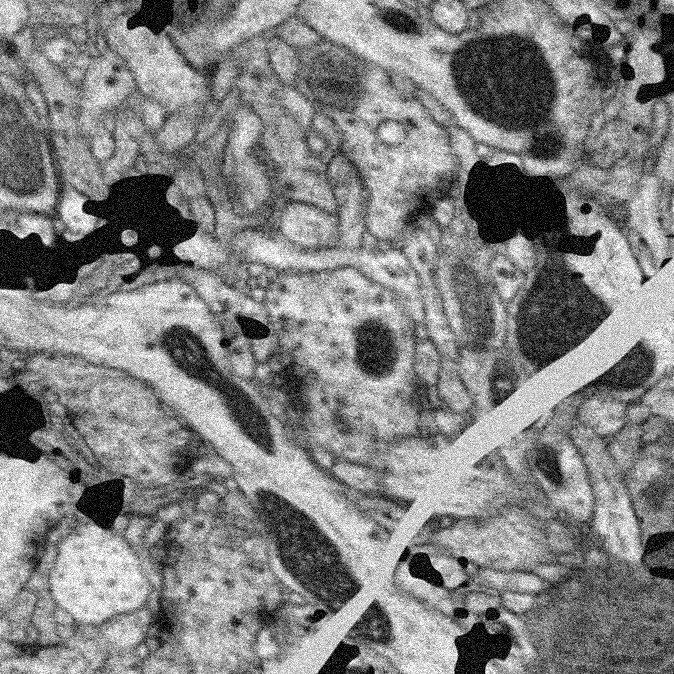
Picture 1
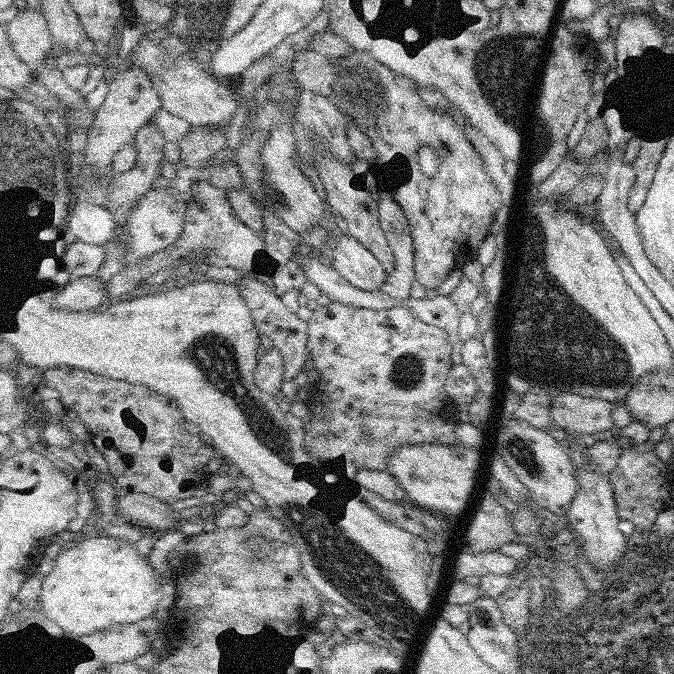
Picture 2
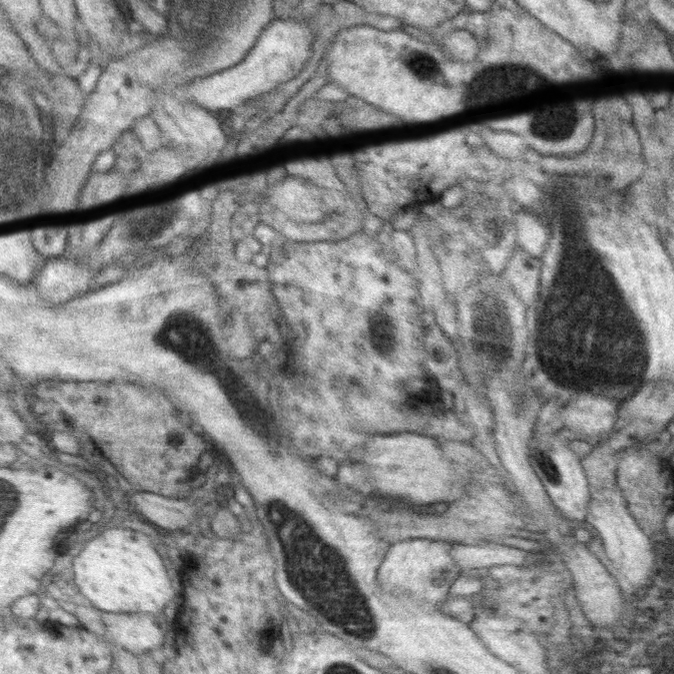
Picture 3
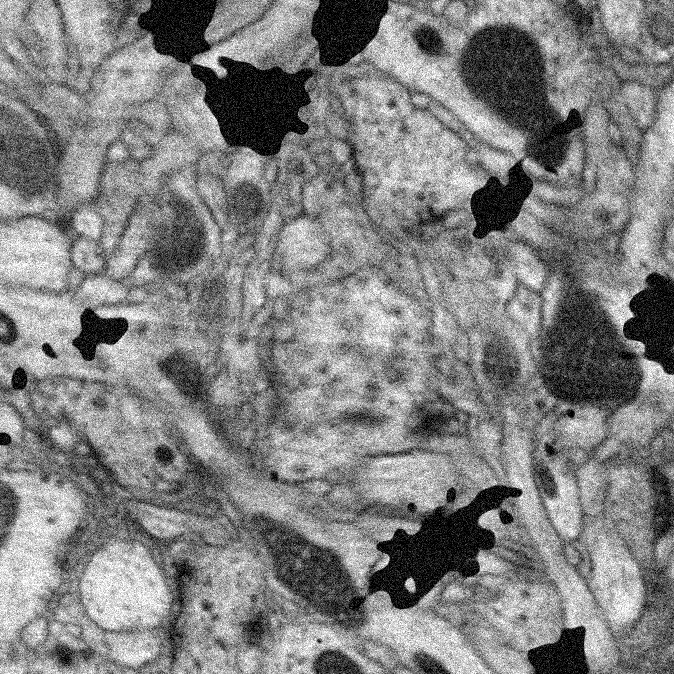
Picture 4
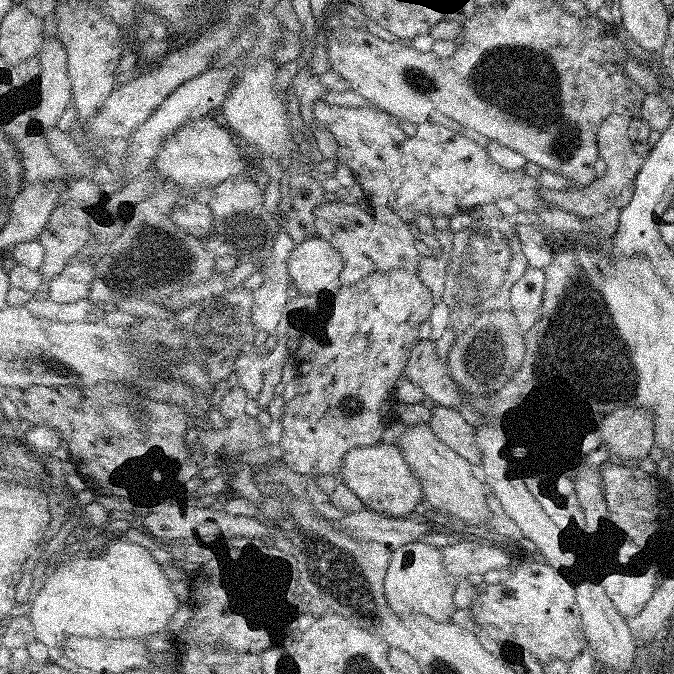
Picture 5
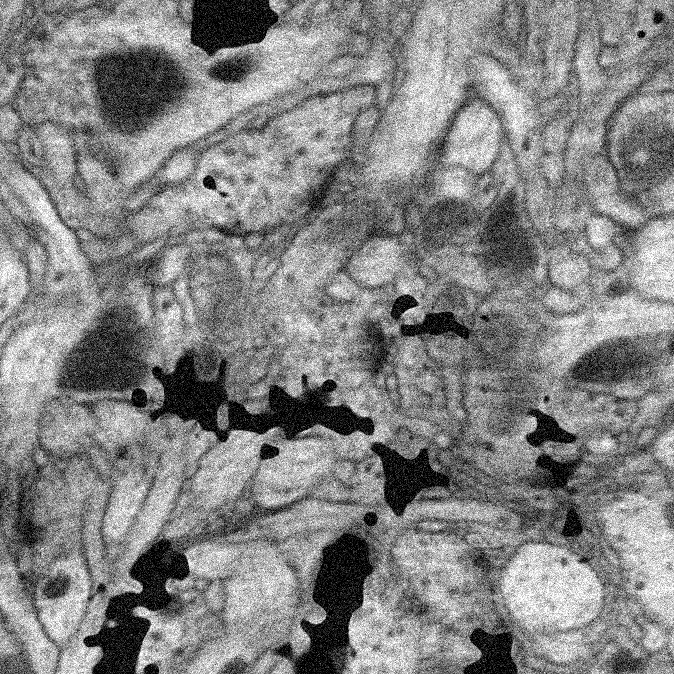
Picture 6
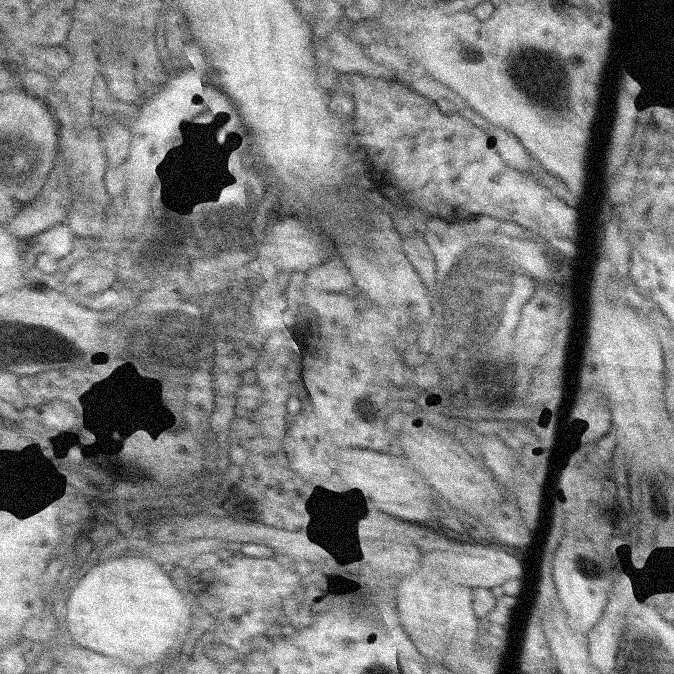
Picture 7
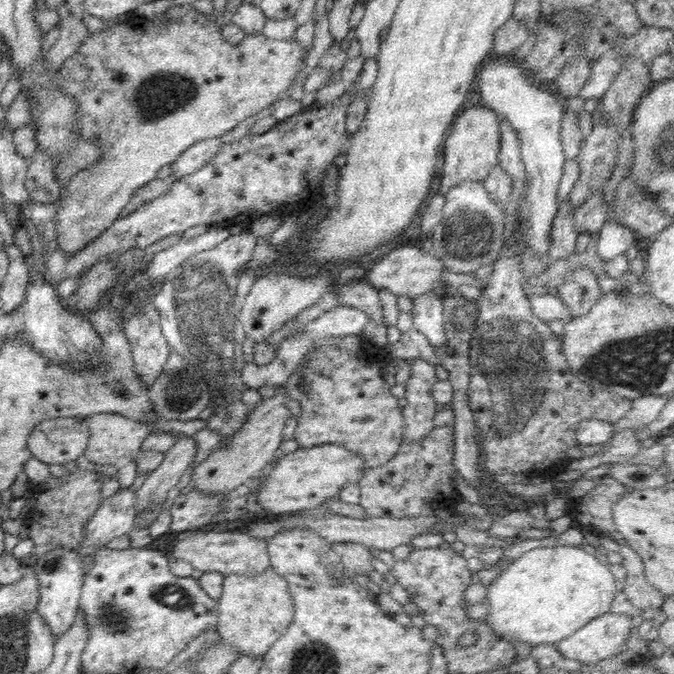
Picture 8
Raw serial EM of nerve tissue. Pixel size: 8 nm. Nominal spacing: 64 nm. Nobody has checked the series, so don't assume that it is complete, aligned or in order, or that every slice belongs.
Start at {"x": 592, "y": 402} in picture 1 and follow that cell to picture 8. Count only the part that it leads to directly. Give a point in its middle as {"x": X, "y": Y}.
{"x": 112, "y": 438}

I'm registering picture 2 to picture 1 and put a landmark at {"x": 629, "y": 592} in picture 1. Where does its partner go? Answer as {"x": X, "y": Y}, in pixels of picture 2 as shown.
{"x": 596, "y": 566}

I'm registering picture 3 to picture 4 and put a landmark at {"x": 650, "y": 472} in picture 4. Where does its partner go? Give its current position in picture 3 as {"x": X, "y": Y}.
{"x": 658, "y": 464}

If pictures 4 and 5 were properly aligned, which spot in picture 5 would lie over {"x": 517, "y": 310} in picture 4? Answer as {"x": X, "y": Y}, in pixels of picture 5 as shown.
{"x": 520, "y": 289}

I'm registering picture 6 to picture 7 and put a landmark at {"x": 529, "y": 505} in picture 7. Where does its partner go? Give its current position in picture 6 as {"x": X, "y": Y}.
{"x": 166, "y": 498}

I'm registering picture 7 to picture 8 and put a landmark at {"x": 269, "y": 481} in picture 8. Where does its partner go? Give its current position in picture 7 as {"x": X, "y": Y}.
{"x": 413, "y": 489}

